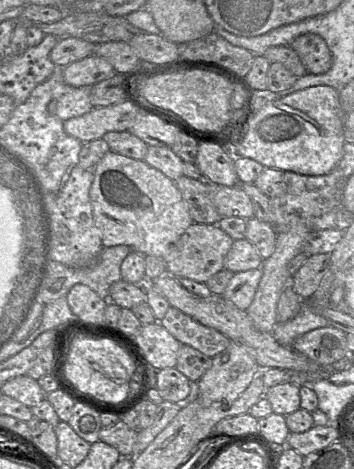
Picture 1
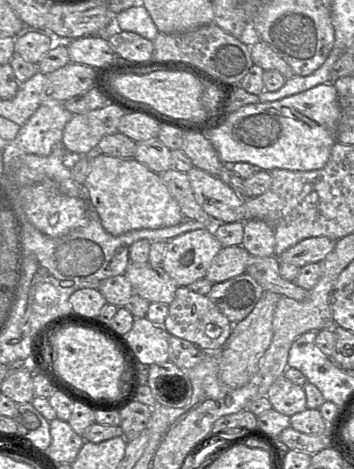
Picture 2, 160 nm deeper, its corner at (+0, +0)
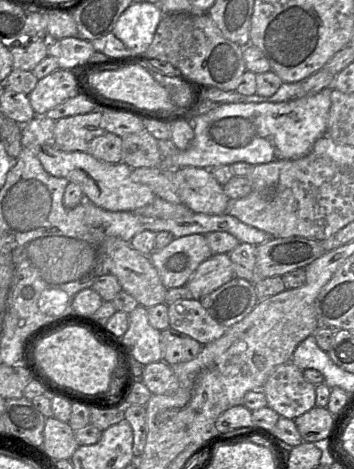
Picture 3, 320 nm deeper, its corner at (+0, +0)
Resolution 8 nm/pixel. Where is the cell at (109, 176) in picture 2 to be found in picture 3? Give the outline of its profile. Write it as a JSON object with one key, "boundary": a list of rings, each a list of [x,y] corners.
{"boundary":[[[44,144],[39,148],[38,158],[49,174],[79,184],[86,200],[107,211],[135,211],[150,204],[156,197],[151,188],[131,178],[132,169],[124,162],[105,163],[88,152],[64,152],[50,144]]]}

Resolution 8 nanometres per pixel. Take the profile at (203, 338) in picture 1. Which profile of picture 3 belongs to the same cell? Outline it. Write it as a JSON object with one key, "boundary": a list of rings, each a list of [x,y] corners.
{"boundary":[[[183,299],[168,305],[169,327],[201,345],[219,339],[226,328],[217,323],[199,300]]]}

